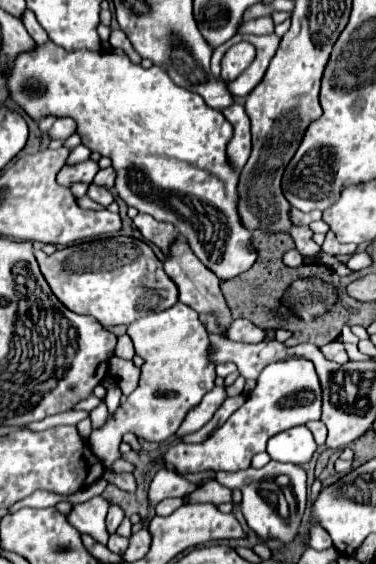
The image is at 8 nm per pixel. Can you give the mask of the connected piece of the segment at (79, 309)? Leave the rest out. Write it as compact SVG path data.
M112 236L72 244L52 256L36 250L40 270L56 298L76 314L94 316L104 328L130 324L150 312L160 312L178 302L178 288L164 272L152 248L132 236Z

